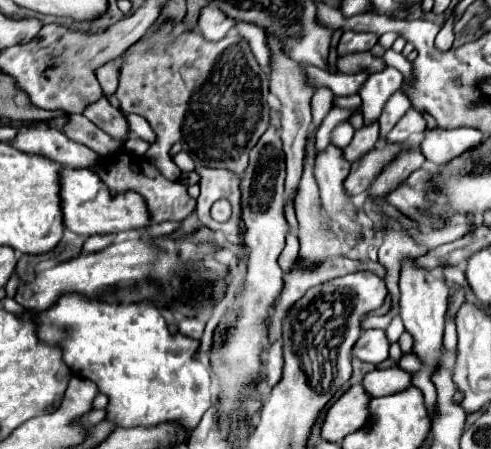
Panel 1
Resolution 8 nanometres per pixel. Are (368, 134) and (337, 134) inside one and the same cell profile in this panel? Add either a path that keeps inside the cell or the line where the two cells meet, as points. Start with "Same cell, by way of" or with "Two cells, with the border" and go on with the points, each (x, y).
Two cells, with the border (343, 149), (346, 148), (348, 144), (350, 144), (352, 138), (354, 137), (354, 132), (356, 132), (356, 130)

